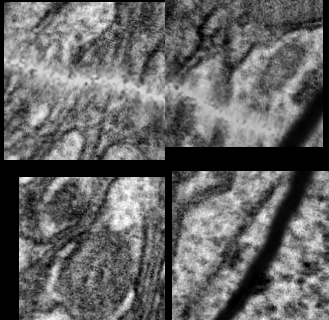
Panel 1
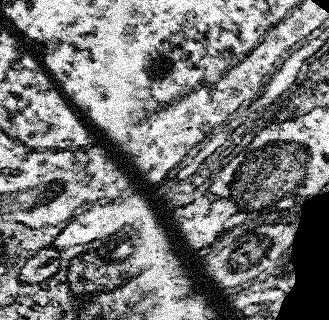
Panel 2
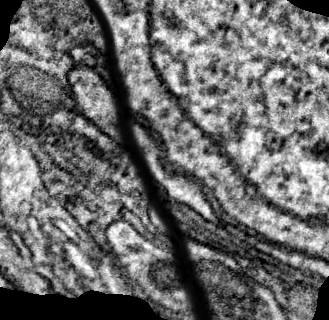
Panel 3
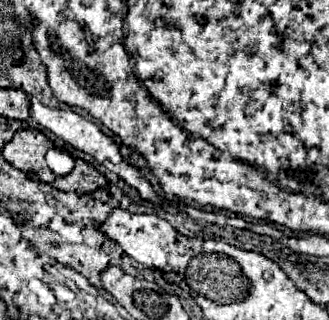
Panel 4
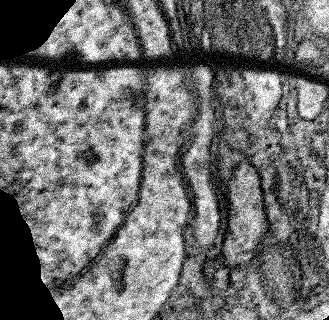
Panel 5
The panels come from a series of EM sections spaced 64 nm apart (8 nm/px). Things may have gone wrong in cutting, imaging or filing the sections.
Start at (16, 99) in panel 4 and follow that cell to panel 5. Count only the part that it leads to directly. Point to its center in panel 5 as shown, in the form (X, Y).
(217, 273)

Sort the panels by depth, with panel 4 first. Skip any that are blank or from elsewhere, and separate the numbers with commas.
4, 2, 1, 5, 3

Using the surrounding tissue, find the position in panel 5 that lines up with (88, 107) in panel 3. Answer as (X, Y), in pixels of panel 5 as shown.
(256, 222)

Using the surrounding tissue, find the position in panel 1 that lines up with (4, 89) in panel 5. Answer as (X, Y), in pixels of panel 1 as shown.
(307, 306)

